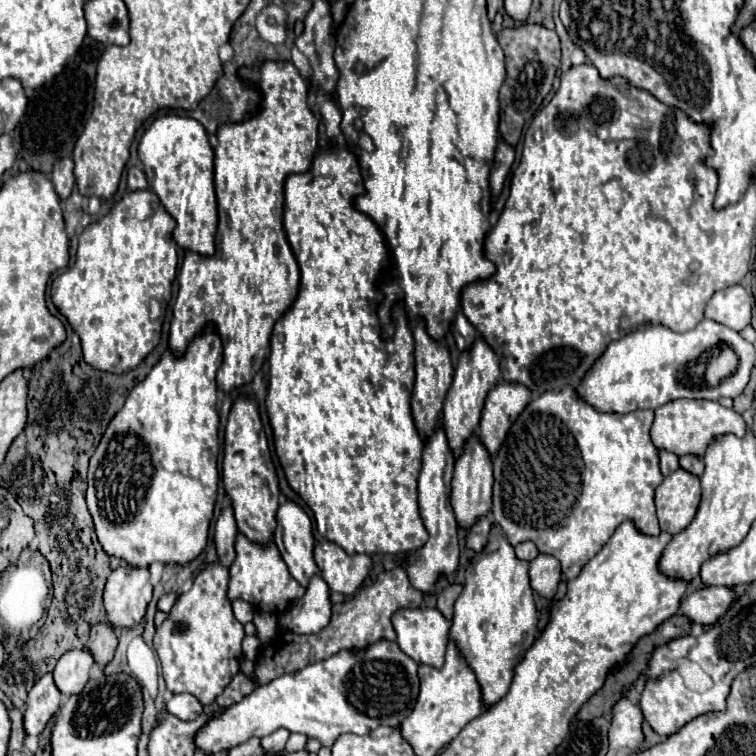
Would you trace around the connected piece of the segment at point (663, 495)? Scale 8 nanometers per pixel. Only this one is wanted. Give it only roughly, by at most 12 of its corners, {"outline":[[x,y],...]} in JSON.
{"outline":[[681,468],[655,490],[661,530],[683,532],[695,518],[701,484]]}

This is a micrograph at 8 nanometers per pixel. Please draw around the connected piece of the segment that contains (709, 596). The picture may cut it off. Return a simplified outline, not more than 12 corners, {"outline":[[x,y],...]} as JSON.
{"outline":[[707,586],[687,596],[681,612],[699,624],[723,618],[733,588]]}

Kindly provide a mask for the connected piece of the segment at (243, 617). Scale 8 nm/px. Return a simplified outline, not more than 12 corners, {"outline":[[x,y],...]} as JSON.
{"outline":[[243,600],[233,602],[233,614],[241,624],[253,620],[253,608]]}

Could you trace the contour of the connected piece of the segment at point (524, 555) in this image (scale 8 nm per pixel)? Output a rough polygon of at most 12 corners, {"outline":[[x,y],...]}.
{"outline":[[531,542],[515,546],[519,560],[533,562],[539,556],[539,550]]}

